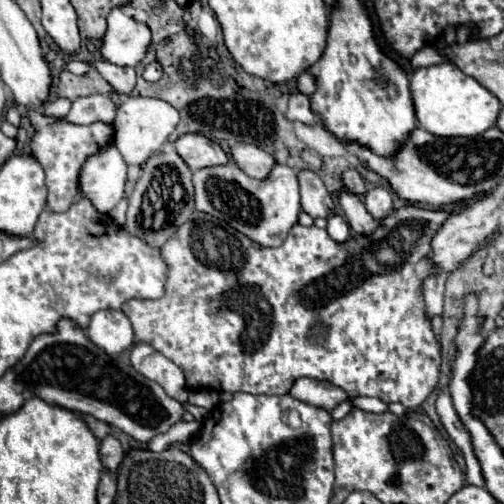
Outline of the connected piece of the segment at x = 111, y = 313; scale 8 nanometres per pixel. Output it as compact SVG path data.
M99 310L91 316L87 336L107 354L119 354L133 344L133 328L121 310Z

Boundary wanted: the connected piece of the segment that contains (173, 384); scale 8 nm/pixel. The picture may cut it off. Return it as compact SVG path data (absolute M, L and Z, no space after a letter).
M137 344L131 350L131 366L139 370L139 374L155 380L171 398L179 402L187 402L187 384L179 366L159 354L155 348L147 344Z

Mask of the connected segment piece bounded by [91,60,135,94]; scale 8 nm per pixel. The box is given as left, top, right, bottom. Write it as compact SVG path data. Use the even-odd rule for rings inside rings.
M95 60L91 62L91 66L95 66L101 76L119 92L119 94L129 94L135 88L135 70L129 66L115 66L111 62L105 60Z

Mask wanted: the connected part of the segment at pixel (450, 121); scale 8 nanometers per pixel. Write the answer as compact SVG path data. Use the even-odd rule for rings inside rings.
M439 64L429 68L419 68L411 74L411 96L415 104L415 116L419 126L435 136L479 136L491 126L495 126L502 104L487 88L483 88L475 78L461 74L455 64Z

